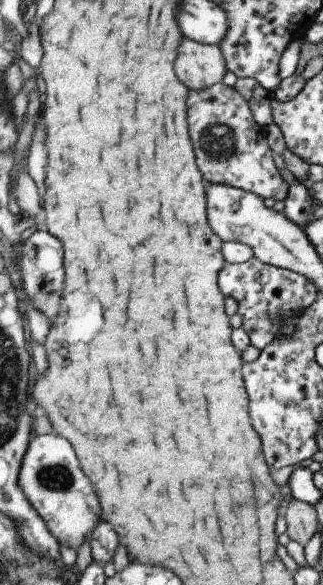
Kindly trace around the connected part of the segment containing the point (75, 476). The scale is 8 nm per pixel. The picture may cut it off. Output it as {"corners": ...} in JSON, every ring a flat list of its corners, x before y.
{"corners":[[54,433,34,436,22,460,20,485,59,543,66,543,76,550,84,541,91,540,102,519,103,507,68,439]]}

